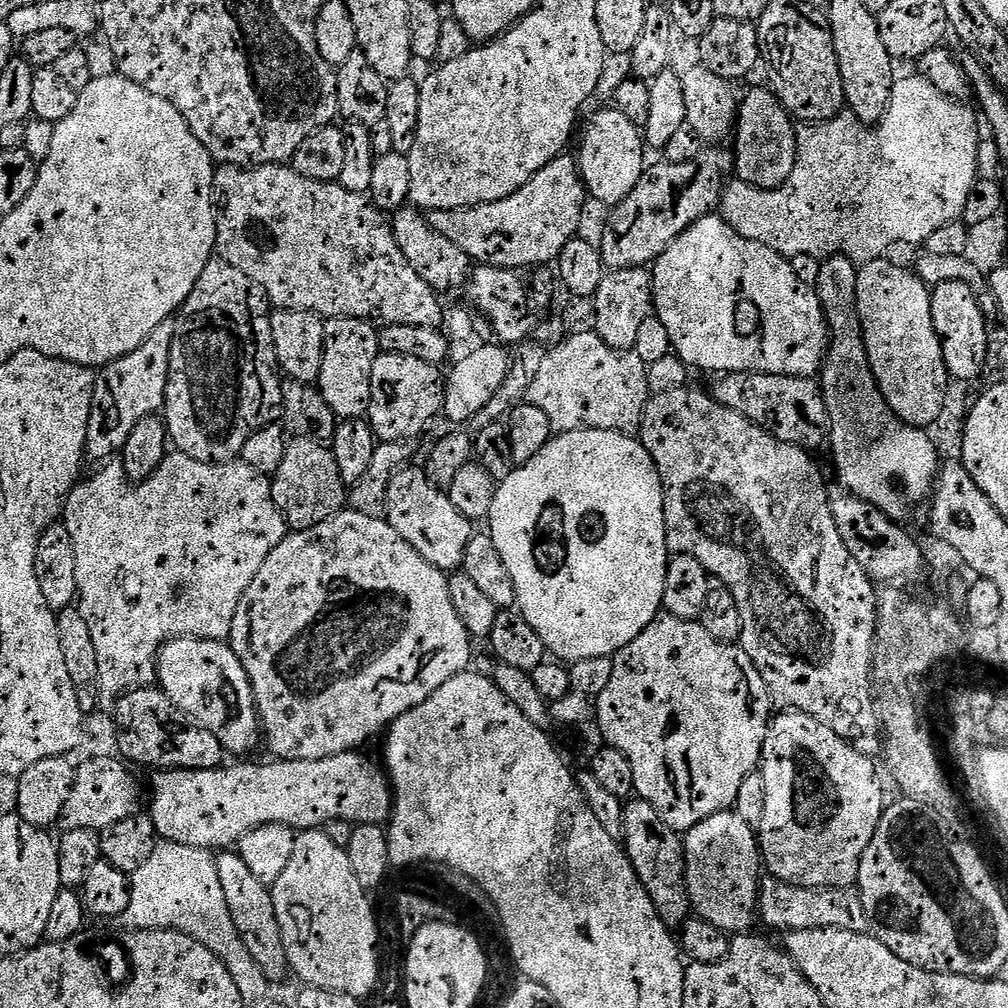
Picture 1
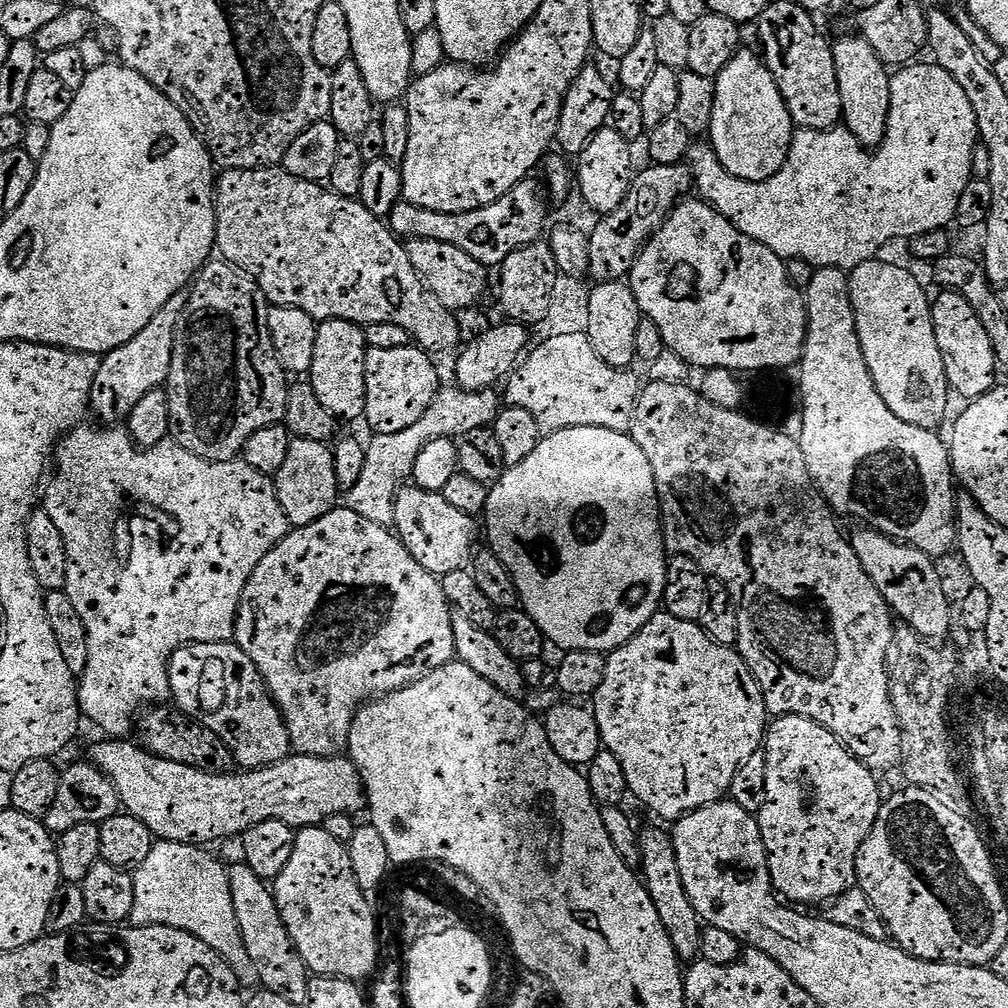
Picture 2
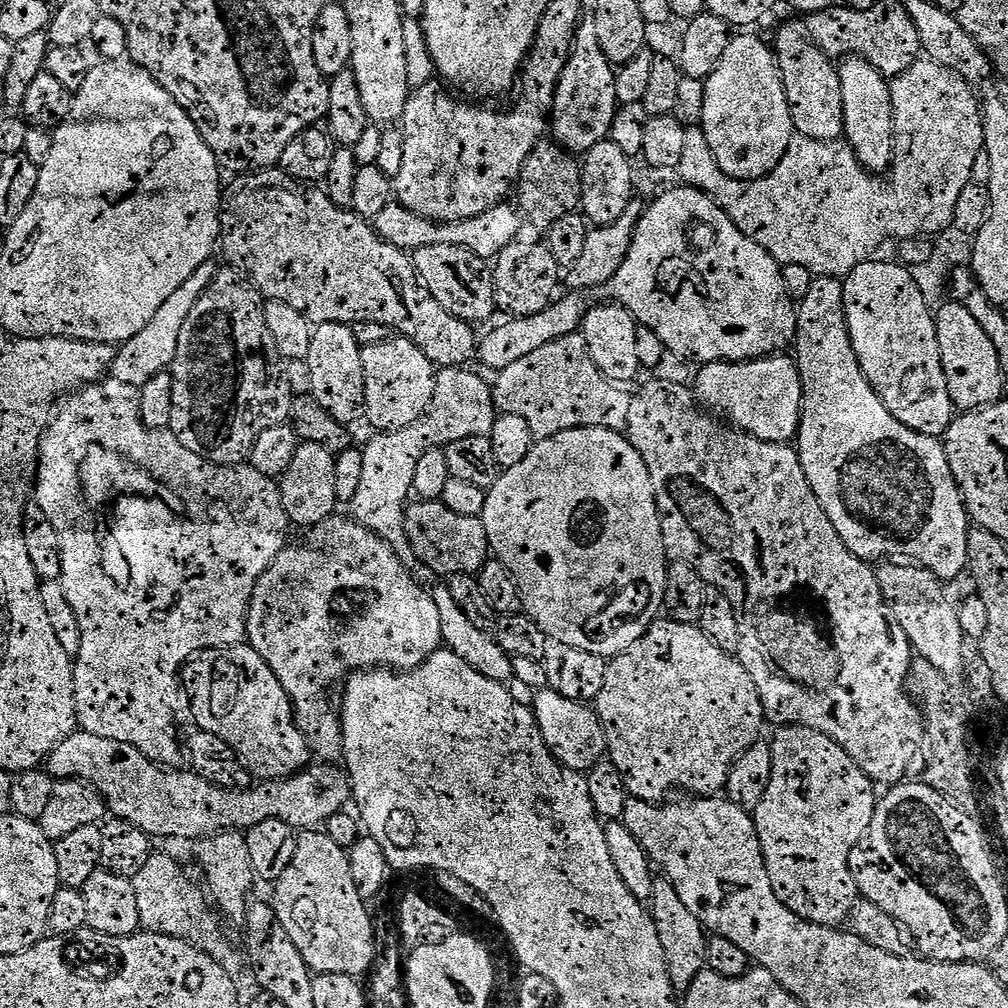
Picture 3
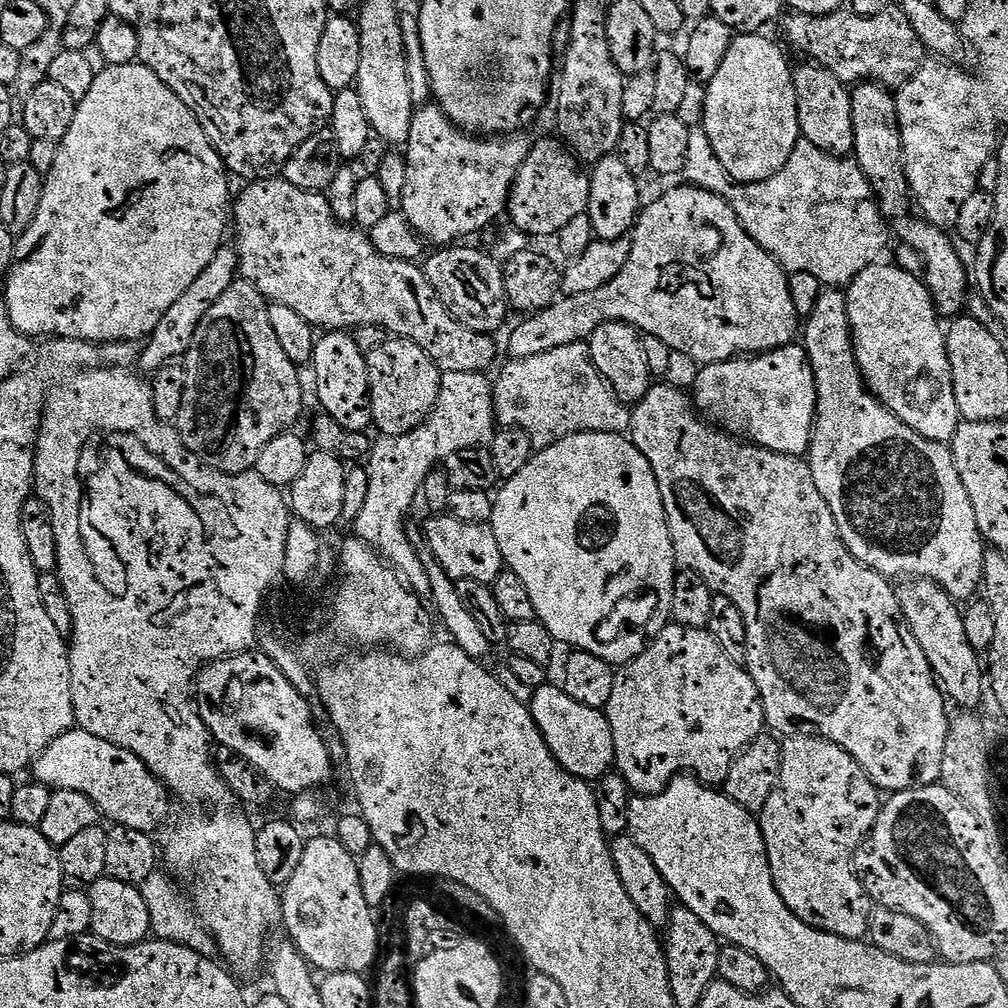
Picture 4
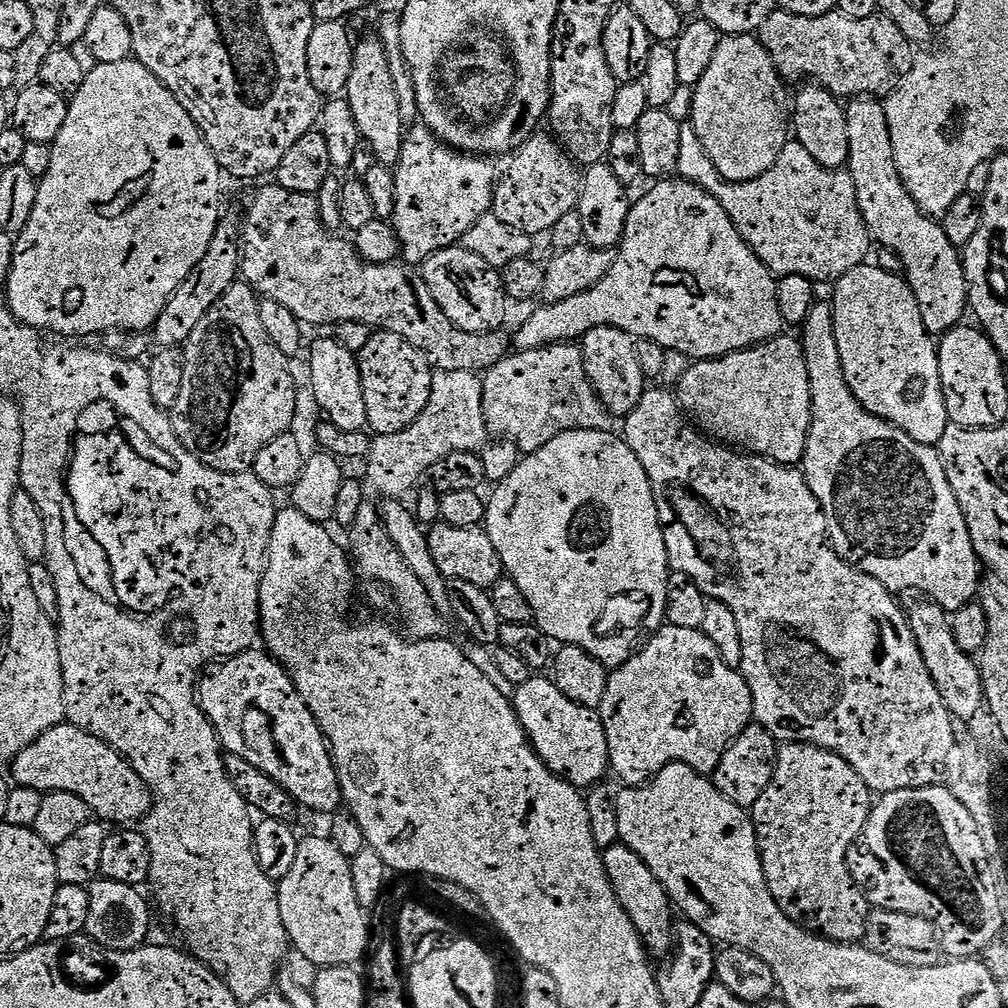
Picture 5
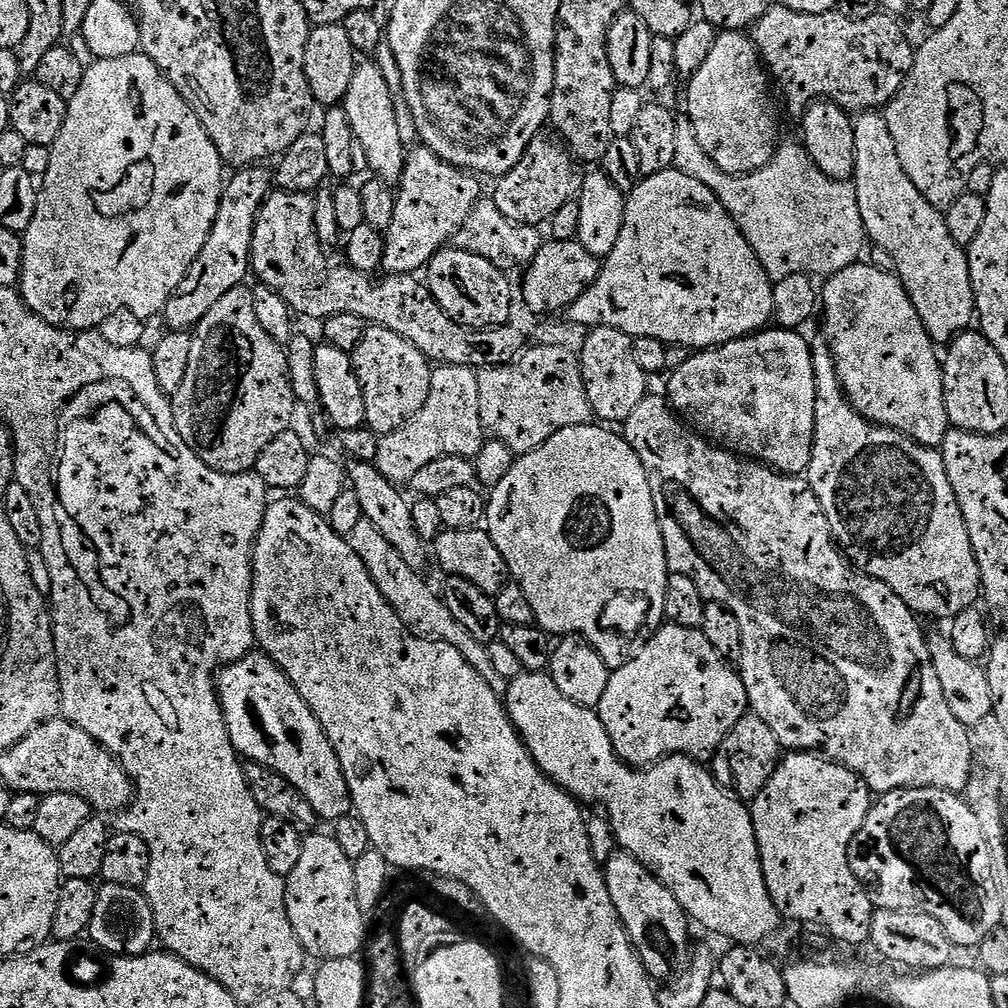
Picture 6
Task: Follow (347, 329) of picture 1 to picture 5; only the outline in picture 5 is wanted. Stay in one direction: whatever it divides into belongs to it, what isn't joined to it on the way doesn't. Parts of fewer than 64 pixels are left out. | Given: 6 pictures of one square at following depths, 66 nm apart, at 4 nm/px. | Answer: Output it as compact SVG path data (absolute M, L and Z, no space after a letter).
M320 340L312 348L312 396L320 407L325 421L338 430L365 431L368 428L366 398L362 390L360 361L355 351L351 352L336 340Z

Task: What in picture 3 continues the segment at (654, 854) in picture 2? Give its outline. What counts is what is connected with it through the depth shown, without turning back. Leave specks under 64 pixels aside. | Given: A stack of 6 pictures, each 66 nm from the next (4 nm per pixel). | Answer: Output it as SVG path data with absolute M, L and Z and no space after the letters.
M656 878L652 882L652 899L650 901L652 921L658 930L658 942L662 942L662 954L666 958L666 970L670 974L672 988L678 994L687 992L688 987L706 971L706 946L710 939L703 924L690 914L678 898L678 890L666 878Z

